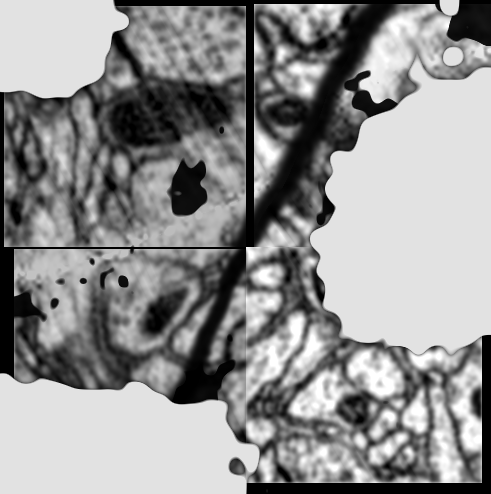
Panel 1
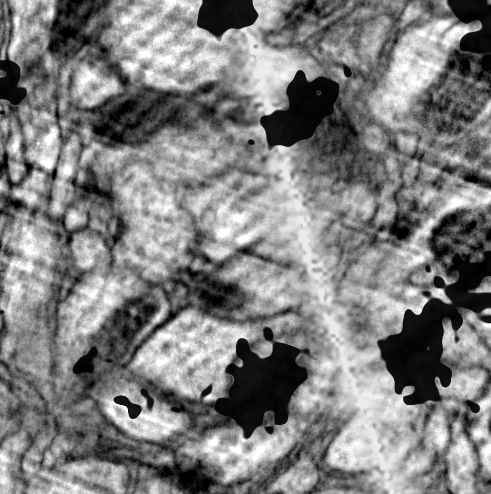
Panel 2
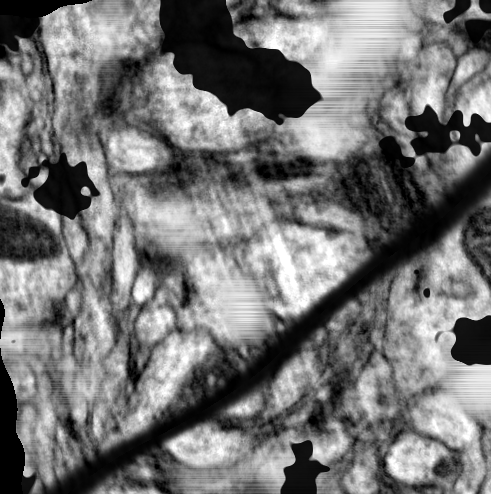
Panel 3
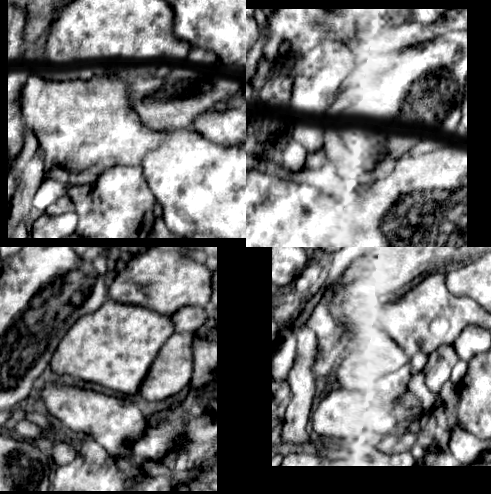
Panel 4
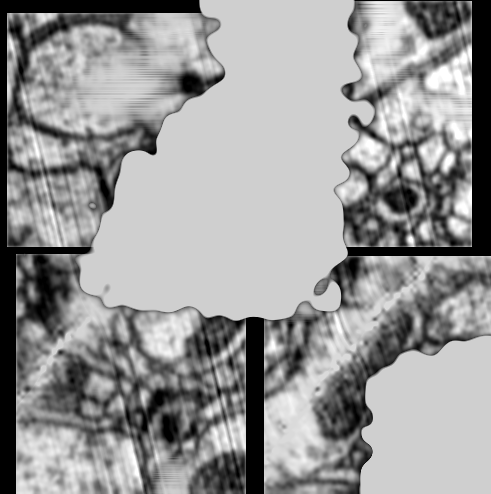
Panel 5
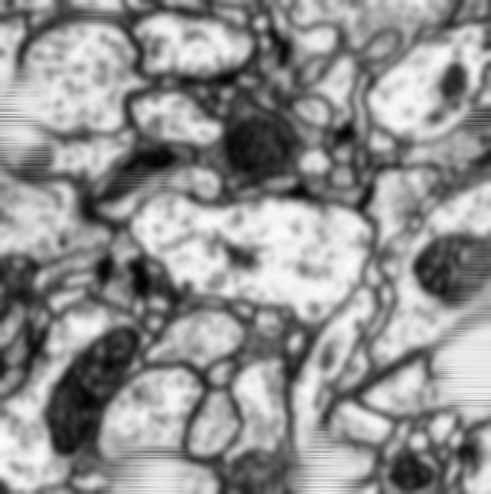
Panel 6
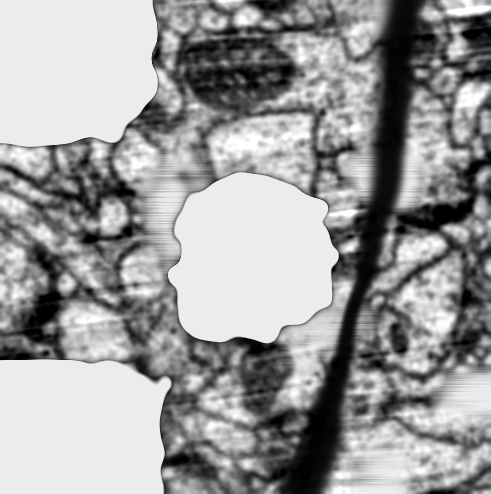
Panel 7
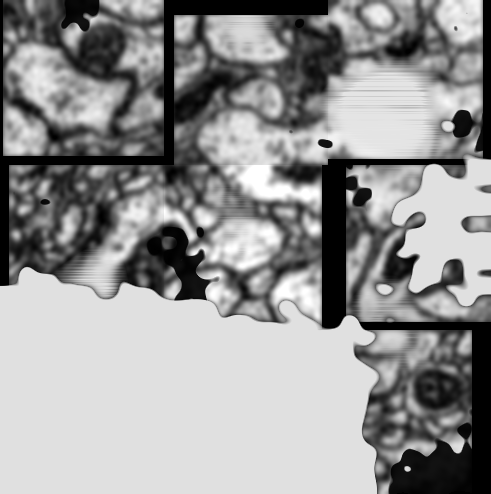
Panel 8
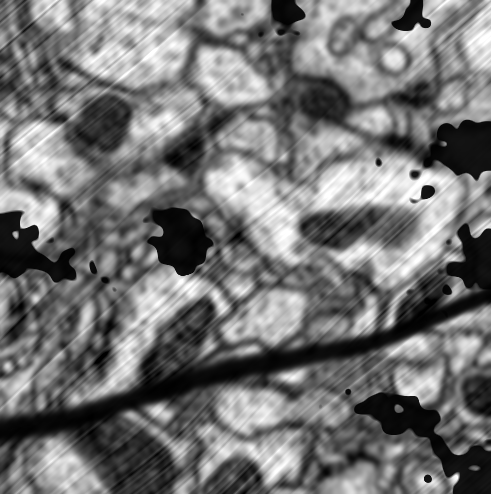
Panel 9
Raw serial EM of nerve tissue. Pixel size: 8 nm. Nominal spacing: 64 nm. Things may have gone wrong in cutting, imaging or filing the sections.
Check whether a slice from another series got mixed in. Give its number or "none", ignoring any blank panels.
7

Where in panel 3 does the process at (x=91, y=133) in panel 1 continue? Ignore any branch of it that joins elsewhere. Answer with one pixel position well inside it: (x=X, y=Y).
(x=127, y=261)

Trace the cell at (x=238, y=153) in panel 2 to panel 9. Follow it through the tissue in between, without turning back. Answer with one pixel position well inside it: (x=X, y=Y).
(x=40, y=155)

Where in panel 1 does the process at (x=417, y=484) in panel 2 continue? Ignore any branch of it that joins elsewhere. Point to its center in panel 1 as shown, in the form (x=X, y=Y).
(x=404, y=460)

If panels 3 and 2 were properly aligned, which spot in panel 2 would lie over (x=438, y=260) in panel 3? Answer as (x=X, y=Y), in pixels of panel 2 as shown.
(x=402, y=253)

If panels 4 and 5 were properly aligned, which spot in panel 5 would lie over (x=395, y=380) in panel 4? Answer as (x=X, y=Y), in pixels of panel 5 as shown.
(x=391, y=178)

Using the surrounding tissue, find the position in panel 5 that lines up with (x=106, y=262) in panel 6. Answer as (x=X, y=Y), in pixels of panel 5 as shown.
(x=363, y=260)

